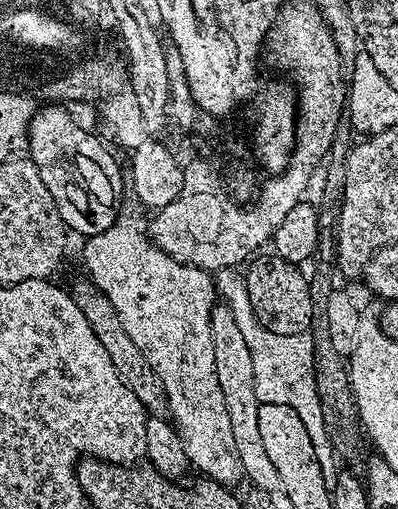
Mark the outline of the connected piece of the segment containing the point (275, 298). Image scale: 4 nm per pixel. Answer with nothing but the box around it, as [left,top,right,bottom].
[245,253,317,335]

